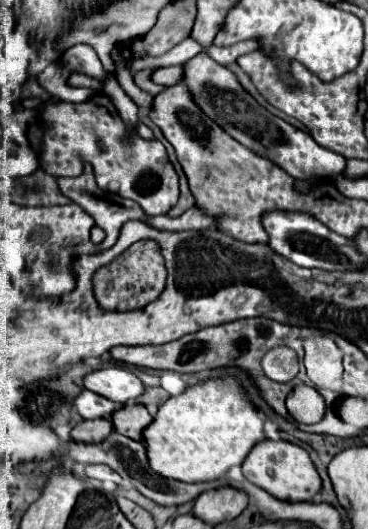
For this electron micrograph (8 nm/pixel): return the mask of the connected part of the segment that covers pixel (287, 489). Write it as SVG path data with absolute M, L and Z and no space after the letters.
M263 439L257 443L243 463L243 475L253 485L283 501L313 501L313 497L321 491L321 477L315 471L309 453L289 441Z

